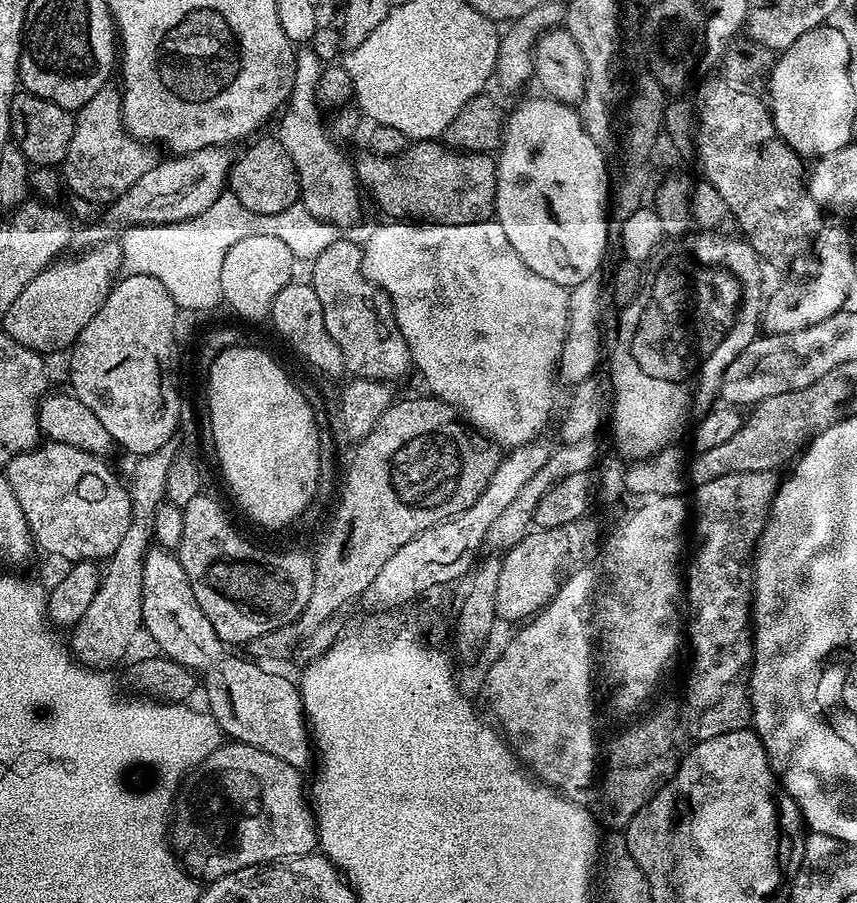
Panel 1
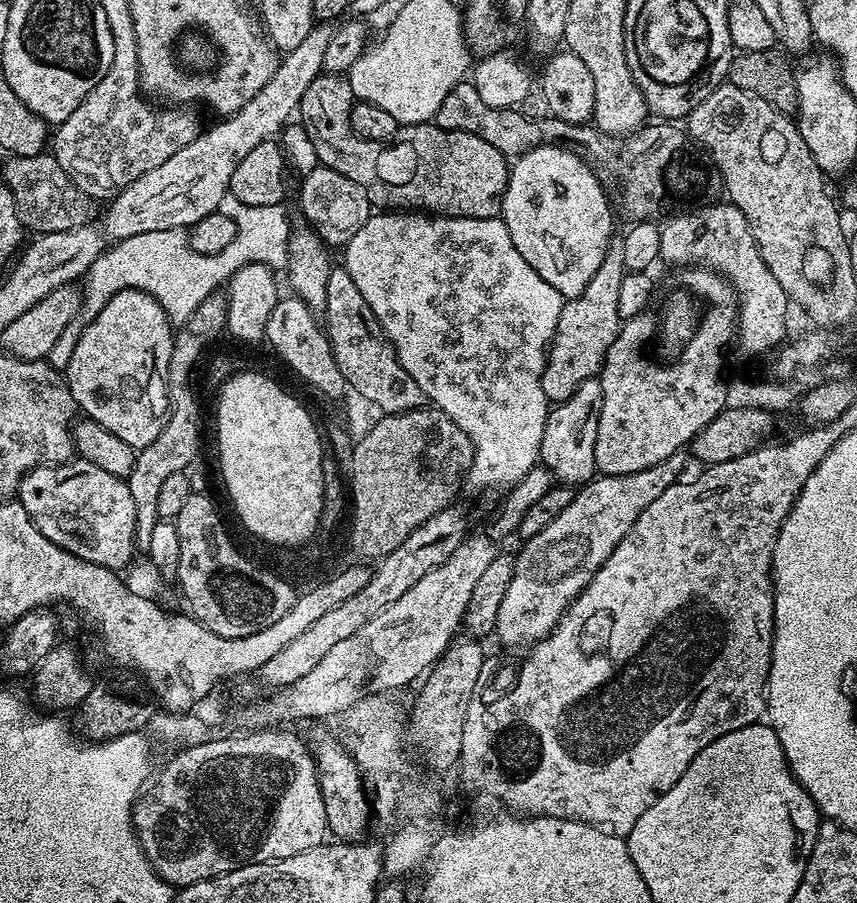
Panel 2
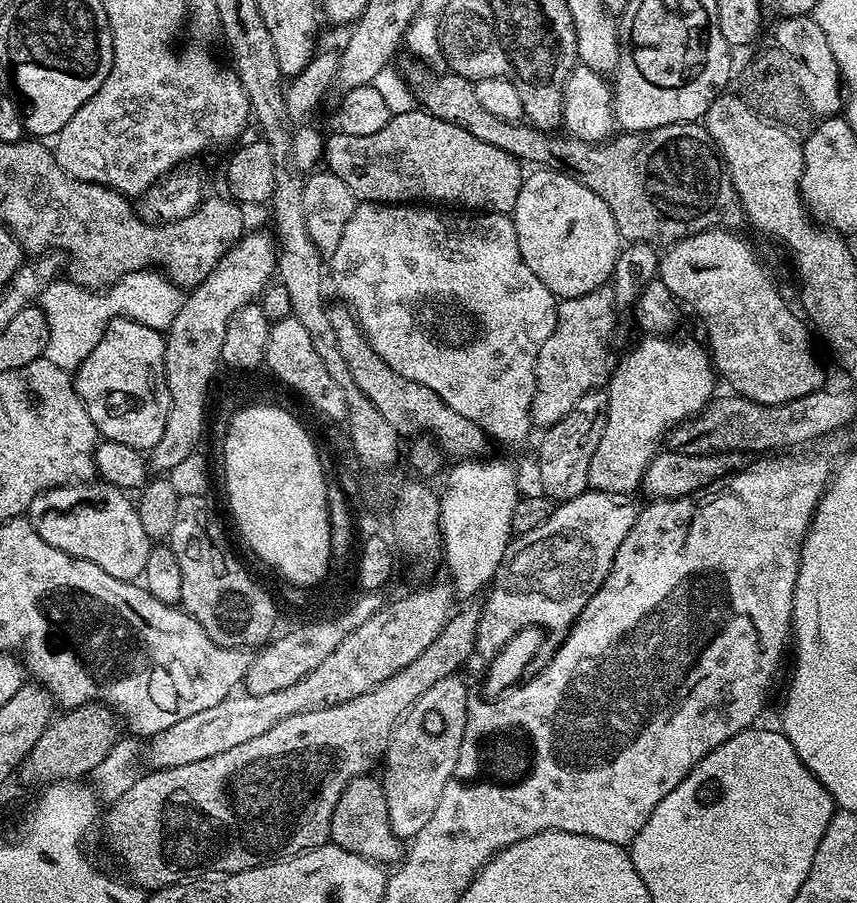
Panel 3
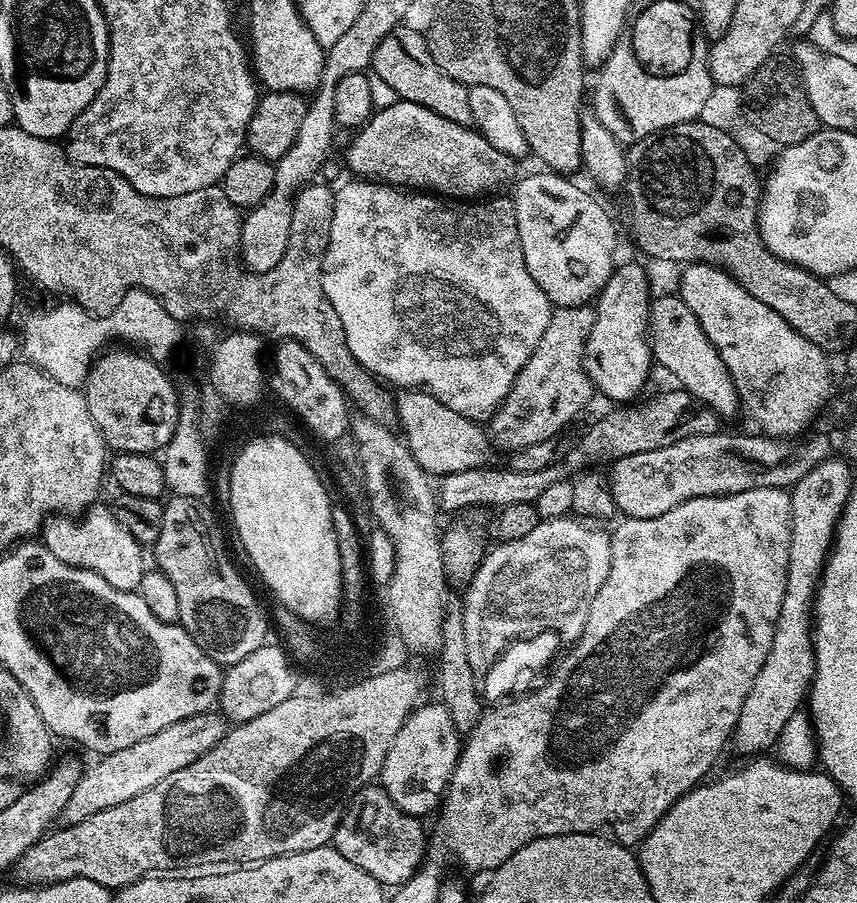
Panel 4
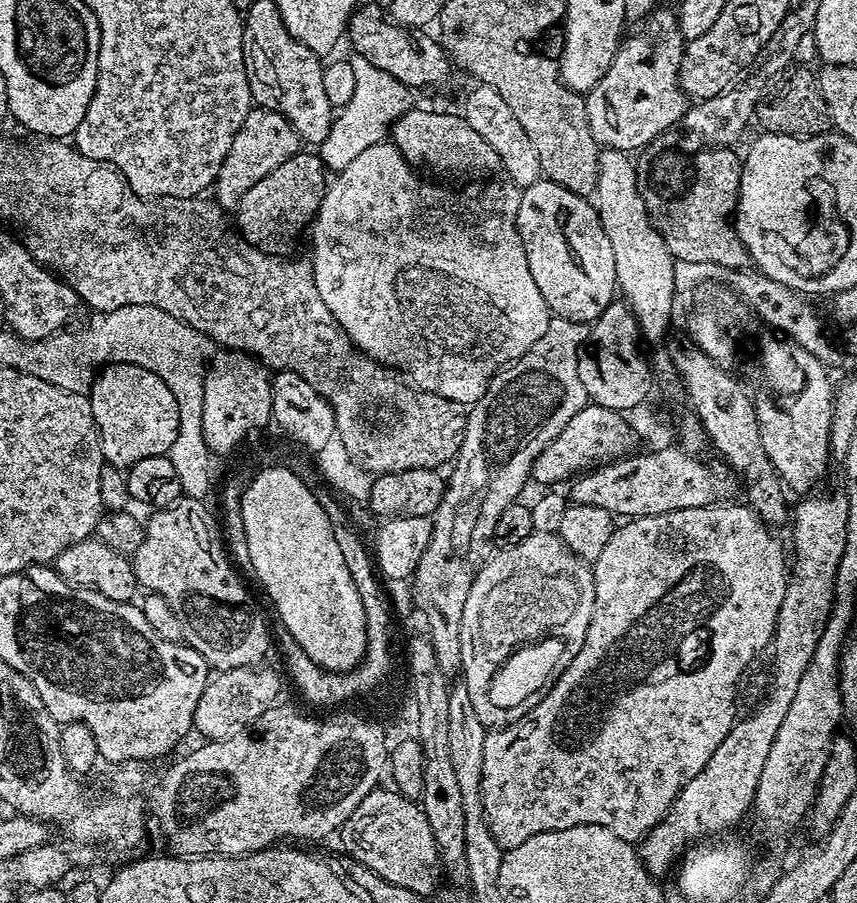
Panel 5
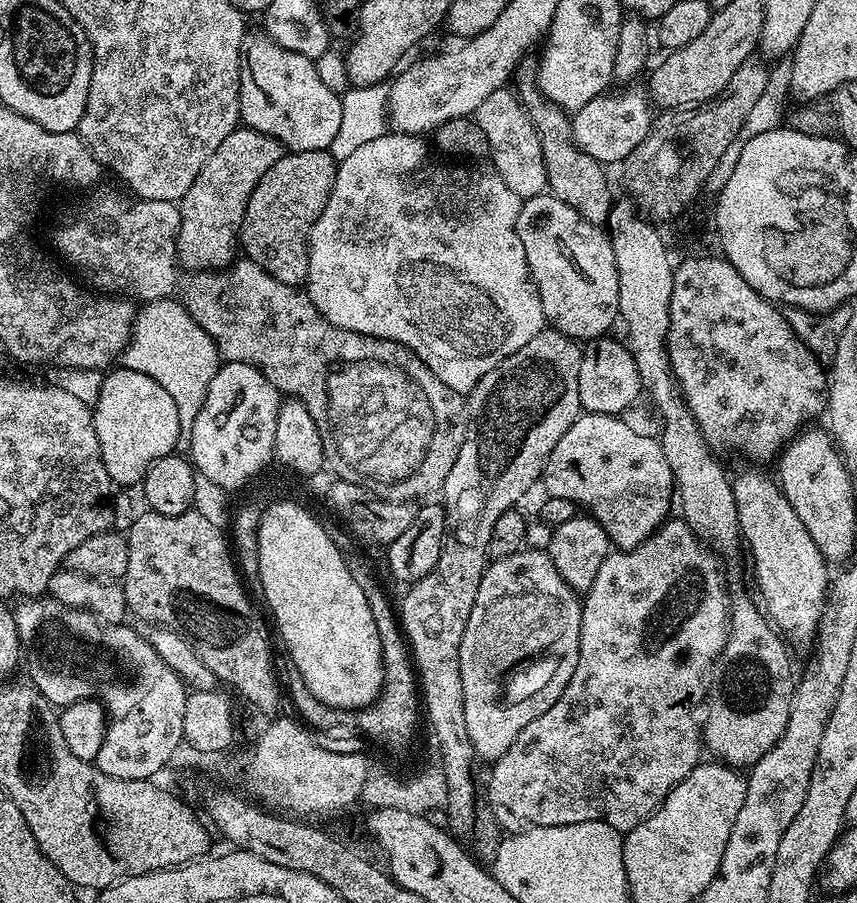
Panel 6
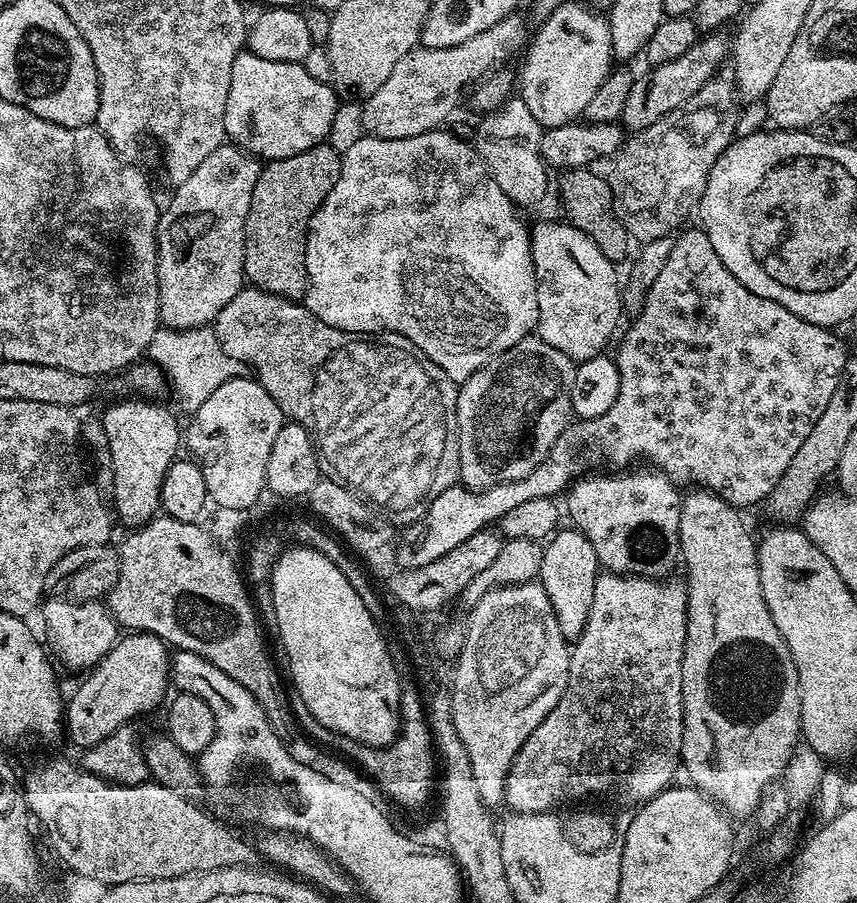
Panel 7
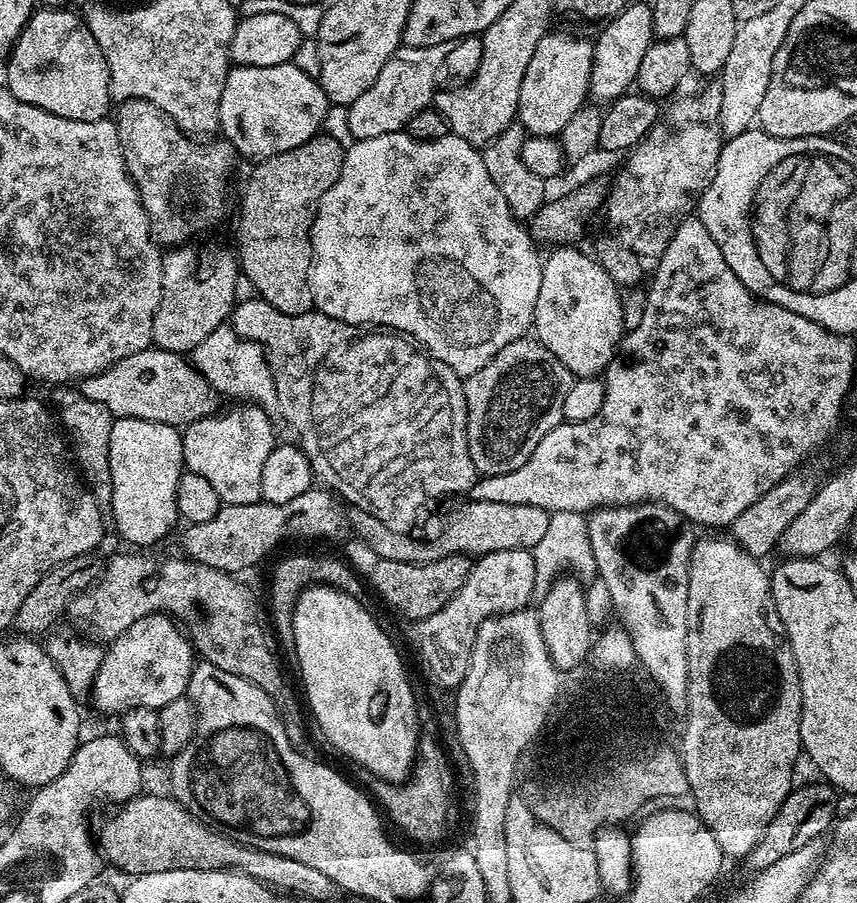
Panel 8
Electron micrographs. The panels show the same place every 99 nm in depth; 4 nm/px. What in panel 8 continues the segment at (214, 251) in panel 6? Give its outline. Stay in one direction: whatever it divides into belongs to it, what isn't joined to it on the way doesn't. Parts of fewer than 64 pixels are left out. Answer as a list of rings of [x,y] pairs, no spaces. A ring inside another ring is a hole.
[[[184,244],[163,253],[162,298],[154,314],[152,344],[162,350],[190,354],[214,330],[225,327],[237,303],[236,283],[242,273],[235,251],[220,244]]]

